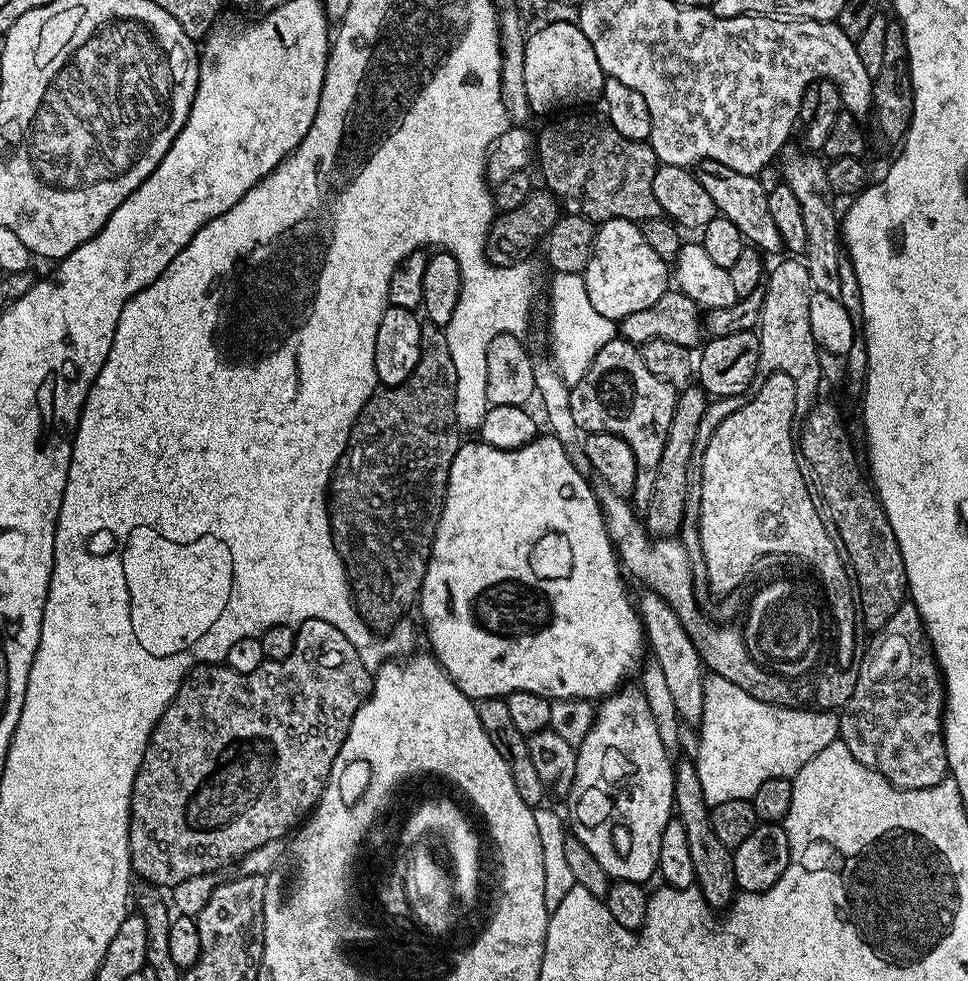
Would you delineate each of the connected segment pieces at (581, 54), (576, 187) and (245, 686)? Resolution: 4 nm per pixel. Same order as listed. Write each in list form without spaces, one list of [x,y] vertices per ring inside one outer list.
[[[554,21],[542,24],[541,28],[534,34],[532,32],[525,42],[525,82],[529,106],[536,114],[539,112],[556,114],[561,110],[588,106],[595,96],[597,99],[603,93],[606,79],[602,66],[598,66],[594,46],[590,46],[590,38],[582,34],[579,23]]]
[[[588,110],[549,120],[552,121],[538,132],[535,155],[544,175],[543,187],[560,201],[567,215],[584,216],[593,222],[643,222],[661,215],[658,198],[654,196],[658,161],[651,143],[624,138],[607,118],[591,116]]]
[[[303,620],[299,624],[296,628],[294,650],[290,650],[290,658],[265,660],[262,666],[258,666],[258,670],[250,670],[250,674],[238,674],[223,663],[200,664],[191,668],[180,681],[178,690],[166,706],[162,718],[154,726],[152,737],[146,746],[146,754],[134,778],[132,815],[128,818],[128,845],[133,873],[139,879],[141,876],[152,884],[165,884],[165,889],[171,890],[177,884],[186,882],[186,878],[219,873],[219,868],[226,867],[231,860],[239,862],[251,851],[258,850],[268,842],[285,839],[288,836],[287,832],[291,833],[319,804],[324,783],[328,781],[330,766],[334,766],[334,758],[350,730],[354,714],[372,690],[373,679],[373,673],[366,670],[362,658],[358,658],[358,650],[350,646],[346,634],[330,626],[330,622],[321,620]]]

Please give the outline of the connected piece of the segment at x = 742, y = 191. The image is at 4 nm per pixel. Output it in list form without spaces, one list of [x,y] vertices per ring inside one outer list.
[[[713,160],[700,161],[695,165],[694,171],[698,182],[702,182],[703,188],[706,189],[706,194],[710,194],[710,198],[714,198],[717,213],[730,218],[730,222],[734,222],[734,226],[738,226],[738,230],[742,230],[745,241],[751,247],[759,248],[764,254],[781,251],[778,226],[774,226],[774,217],[770,215],[768,188],[766,184],[763,184],[760,176],[738,174],[738,170],[730,170],[730,166],[722,166],[722,162]]]

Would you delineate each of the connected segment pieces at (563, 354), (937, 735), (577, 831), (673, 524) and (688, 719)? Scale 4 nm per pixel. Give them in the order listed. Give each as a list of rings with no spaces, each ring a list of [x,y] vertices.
[[[561,272],[553,275],[552,280],[552,355],[550,360],[555,365],[560,377],[569,386],[582,382],[590,362],[614,338],[613,321],[607,320],[594,310],[590,294],[586,294],[586,282],[583,275]]]
[[[911,602],[903,604],[894,614],[894,618],[890,618],[890,622],[886,622],[886,626],[880,629],[878,635],[873,640],[876,641],[873,642],[872,649],[865,654],[864,661],[862,661],[863,656],[859,661],[859,664],[861,664],[856,672],[854,690],[839,713],[839,739],[843,740],[844,745],[850,750],[850,754],[854,754],[854,758],[858,762],[862,762],[862,766],[870,766],[870,770],[882,774],[882,778],[886,778],[896,788],[909,788],[910,790],[929,788],[938,782],[942,782],[949,775],[946,742],[944,741],[944,677],[940,675],[940,667],[936,664],[936,656],[932,652],[932,644],[928,641],[928,635],[924,629],[924,620],[918,614],[916,605]]]
[[[633,686],[621,687],[610,696],[603,697],[599,701],[598,707],[594,712],[592,728],[584,736],[584,741],[576,753],[576,773],[574,774],[574,786],[572,791],[566,797],[568,803],[568,812],[572,815],[572,824],[570,820],[571,835],[578,842],[582,842],[582,846],[586,846],[586,850],[590,850],[590,854],[594,854],[594,858],[598,861],[598,866],[602,866],[602,870],[606,870],[606,874],[613,881],[625,880],[626,882],[634,882],[635,884],[644,884],[648,879],[657,875],[657,864],[659,862],[659,847],[662,841],[662,832],[666,828],[668,821],[674,816],[674,794],[675,780],[673,778],[674,764],[667,756],[666,749],[662,746],[662,741],[658,736],[658,727],[655,726],[654,716],[651,714],[650,705],[639,687]]]
[[[689,386],[676,397],[674,418],[670,422],[670,430],[666,438],[666,446],[662,450],[662,462],[658,462],[658,470],[652,487],[652,501],[646,509],[646,527],[653,537],[672,538],[679,533],[686,506],[686,476],[694,465],[693,447],[695,434],[703,412],[710,403],[709,397],[699,387]]]
[[[644,590],[638,598],[638,614],[642,619],[644,635],[654,661],[662,668],[667,688],[674,698],[677,714],[685,725],[699,725],[704,710],[704,677],[706,669],[700,658],[699,647],[692,641],[678,614],[657,592]]]

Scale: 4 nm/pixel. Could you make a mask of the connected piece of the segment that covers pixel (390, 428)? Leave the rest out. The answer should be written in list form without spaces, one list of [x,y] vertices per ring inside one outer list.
[[[421,323],[420,326],[420,357],[418,366],[414,366],[414,374],[406,378],[393,388],[381,387],[373,392],[372,396],[362,406],[358,414],[356,424],[348,434],[346,450],[340,454],[340,461],[333,467],[332,481],[328,484],[328,517],[332,527],[334,546],[344,563],[344,569],[348,575],[348,584],[352,587],[352,600],[356,604],[356,612],[368,624],[369,628],[383,634],[397,624],[399,620],[409,615],[408,611],[417,607],[420,598],[420,588],[424,584],[424,575],[428,569],[428,559],[432,553],[432,540],[436,536],[436,527],[440,521],[440,515],[444,509],[444,495],[448,489],[448,475],[450,466],[458,454],[462,443],[461,433],[456,426],[456,411],[454,410],[454,398],[456,397],[456,371],[454,370],[454,358],[450,358],[450,346],[444,337],[444,329],[438,324]]]

